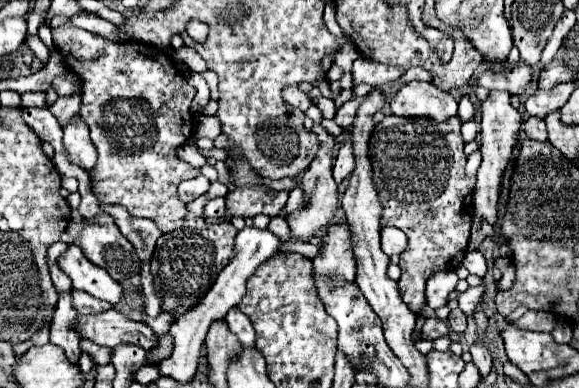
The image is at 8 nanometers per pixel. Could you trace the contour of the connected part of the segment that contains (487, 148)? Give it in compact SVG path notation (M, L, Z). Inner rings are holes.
M490 91L488 99L482 101L482 141L480 141L480 153L482 153L482 165L478 169L478 181L474 187L474 213L488 221L496 223L496 205L498 205L498 187L502 179L502 171L506 163L512 157L512 147L516 145L516 135L522 127L522 115L510 105L510 93L508 91Z

